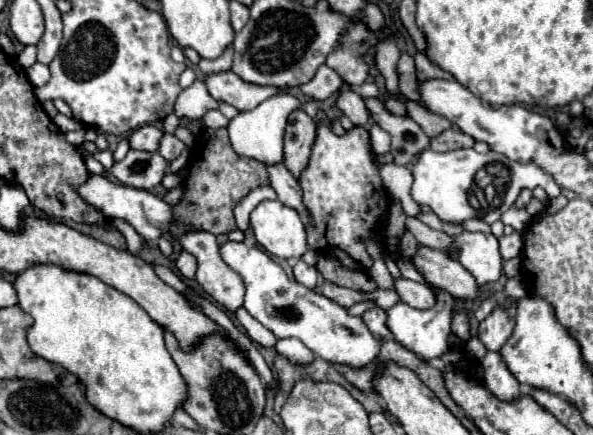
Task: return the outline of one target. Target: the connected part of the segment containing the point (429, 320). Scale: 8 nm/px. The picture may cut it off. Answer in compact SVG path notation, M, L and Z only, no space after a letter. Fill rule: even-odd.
M442 289L437 291L437 295L439 295L439 300L436 306L430 310L414 310L412 306L408 306L404 302L398 302L390 310L386 310L388 312L388 328L392 330L396 342L400 342L406 350L414 352L416 356L420 356L424 360L444 356L450 350L448 334L451 333L453 296Z

